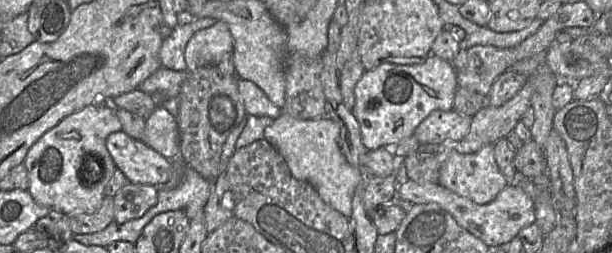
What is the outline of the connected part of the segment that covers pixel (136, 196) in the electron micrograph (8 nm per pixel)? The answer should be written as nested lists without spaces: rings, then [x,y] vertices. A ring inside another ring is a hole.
[[[128,183],[113,197],[114,221],[123,224],[141,218],[156,205],[158,190],[152,185]]]

